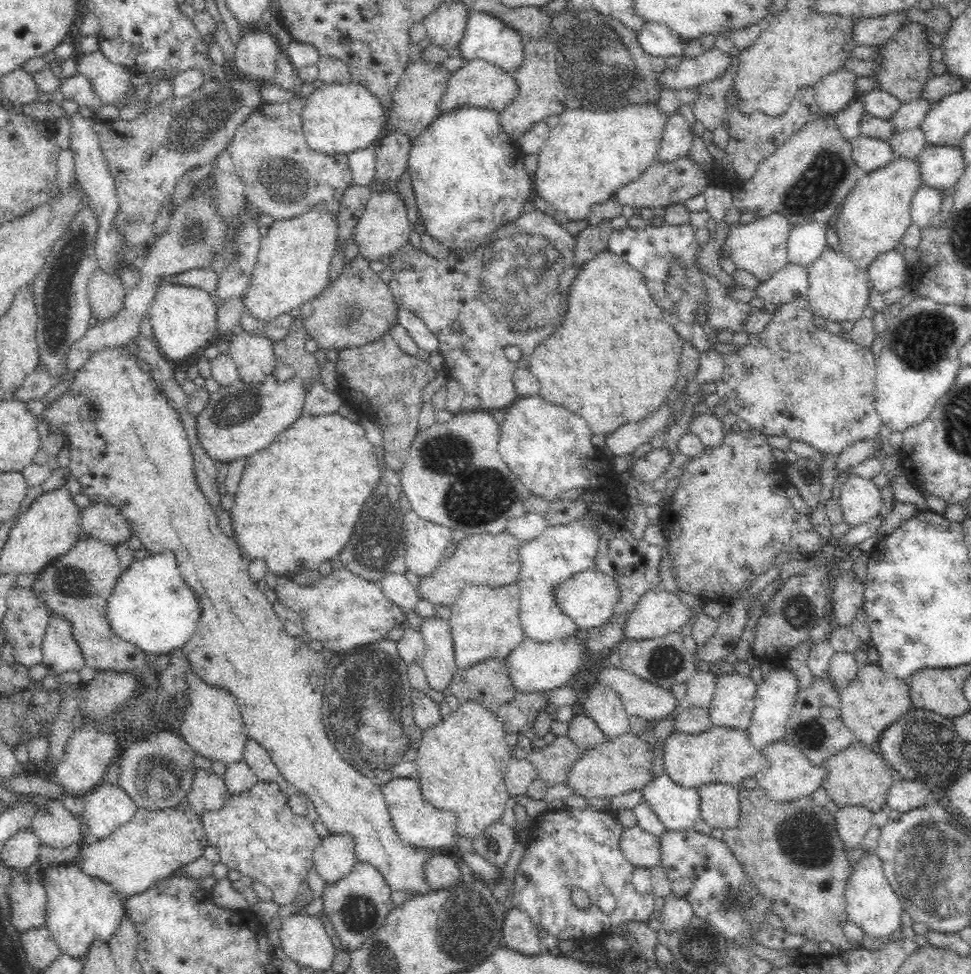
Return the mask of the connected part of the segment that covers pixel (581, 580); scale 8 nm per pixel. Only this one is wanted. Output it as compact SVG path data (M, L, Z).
M588 569L564 580L555 589L555 599L562 613L574 620L576 628L585 631L598 628L606 624L606 620L610 620L610 616L614 614L614 605L619 602L619 589L614 577L605 575L602 571Z

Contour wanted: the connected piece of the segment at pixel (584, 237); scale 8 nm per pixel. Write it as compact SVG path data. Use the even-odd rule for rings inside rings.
M610 220L590 225L575 236L574 264L581 266L600 252L607 251L609 236L613 233Z

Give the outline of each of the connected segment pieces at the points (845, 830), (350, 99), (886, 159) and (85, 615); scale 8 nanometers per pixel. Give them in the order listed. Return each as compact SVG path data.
M846 805L838 807L833 815L844 850L862 846L866 832L873 825L873 812L863 806Z
M350 83L325 84L307 98L302 112L302 132L308 146L323 155L348 154L376 145L388 118L385 110L368 87Z
M864 135L855 136L849 141L852 159L864 174L886 166L892 160L892 147L888 145L888 141Z
M88 536L80 538L66 554L57 556L38 572L32 590L46 604L50 616L64 615L72 623L72 637L82 649L87 674L113 670L118 674L135 676L140 684L138 690L146 687L156 690L160 688L160 679L152 663L154 657L120 639L106 620L107 600L123 571L115 547Z

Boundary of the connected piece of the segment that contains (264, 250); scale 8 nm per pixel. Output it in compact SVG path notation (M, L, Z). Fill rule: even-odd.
M326 203L315 204L293 219L274 221L260 240L260 251L249 285L243 292L244 309L256 319L269 321L307 300L329 285L330 260L337 250L338 221Z

